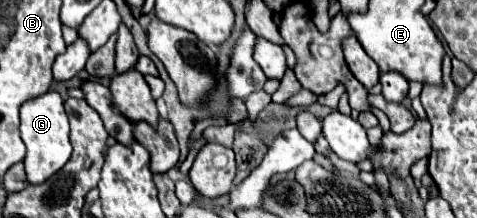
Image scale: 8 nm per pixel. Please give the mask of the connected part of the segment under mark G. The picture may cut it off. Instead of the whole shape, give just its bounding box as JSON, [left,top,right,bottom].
[20,91,72,185]

